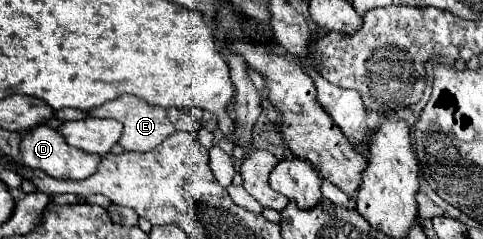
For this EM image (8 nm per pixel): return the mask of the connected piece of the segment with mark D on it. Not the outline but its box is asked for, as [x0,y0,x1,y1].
[20,124,98,180]

